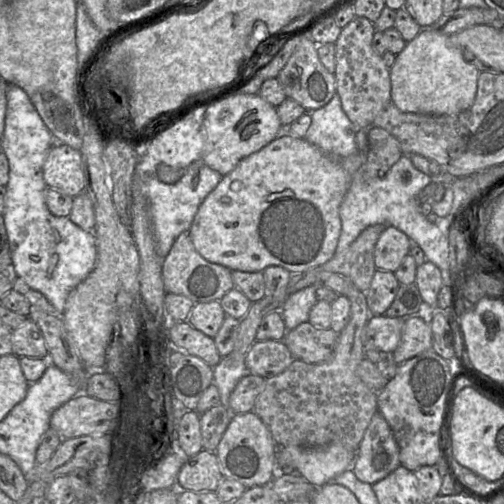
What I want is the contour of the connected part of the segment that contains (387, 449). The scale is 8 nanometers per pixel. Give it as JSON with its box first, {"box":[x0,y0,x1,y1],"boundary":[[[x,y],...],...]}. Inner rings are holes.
{"box":[351,411,399,484],"boundary":[[[377,411],[364,433],[351,469],[360,481],[374,484],[399,465],[399,448],[393,432]]]}

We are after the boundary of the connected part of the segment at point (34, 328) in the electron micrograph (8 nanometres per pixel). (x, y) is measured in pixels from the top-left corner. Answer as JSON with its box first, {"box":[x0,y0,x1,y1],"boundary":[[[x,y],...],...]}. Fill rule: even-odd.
{"box":[11,317,48,360],"boundary":[[[29,317],[11,332],[12,353],[18,357],[48,360],[48,350],[38,325]]]}

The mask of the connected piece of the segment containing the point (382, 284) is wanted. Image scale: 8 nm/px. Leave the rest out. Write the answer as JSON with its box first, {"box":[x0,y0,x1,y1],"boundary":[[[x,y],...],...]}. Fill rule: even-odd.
{"box":[365,269,400,316],"boundary":[[[376,269],[370,287],[365,293],[372,316],[384,315],[392,304],[400,283],[394,272]]]}

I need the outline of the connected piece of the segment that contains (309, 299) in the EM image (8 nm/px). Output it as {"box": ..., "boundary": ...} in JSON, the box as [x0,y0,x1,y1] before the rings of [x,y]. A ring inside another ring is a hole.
{"box":[280,285,317,330],"boundary":[[[315,285],[307,286],[290,294],[280,308],[287,330],[294,329],[300,323],[308,321],[310,309],[317,302]]]}

